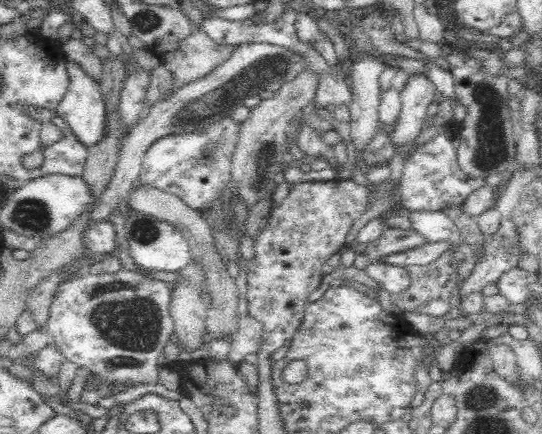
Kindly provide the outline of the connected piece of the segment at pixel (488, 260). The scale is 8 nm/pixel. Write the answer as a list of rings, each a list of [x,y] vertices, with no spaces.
[[[502,221],[494,237],[487,236],[486,253],[475,266],[459,289],[460,300],[473,292],[482,290],[497,282],[504,273],[518,267],[518,261],[526,252],[522,250],[519,233],[513,221]]]

